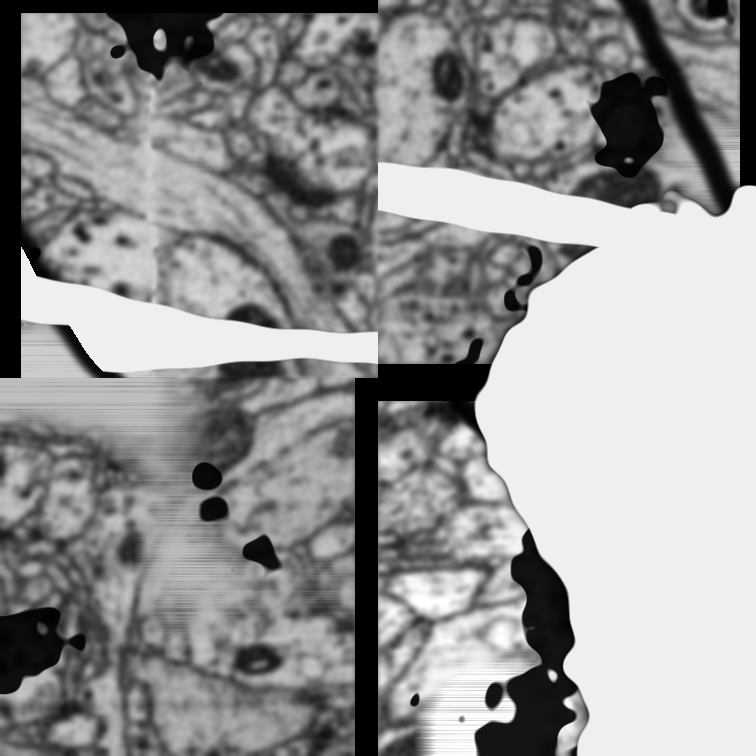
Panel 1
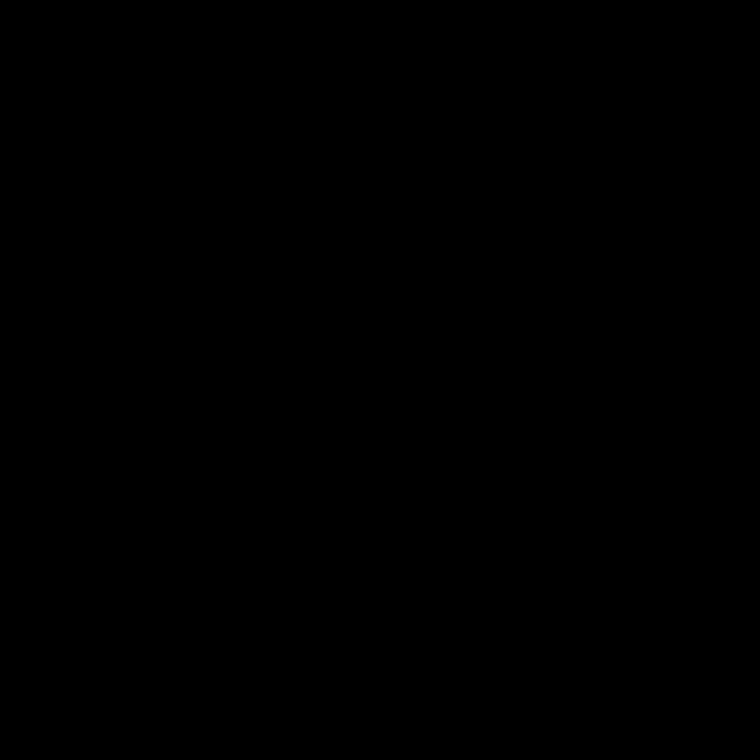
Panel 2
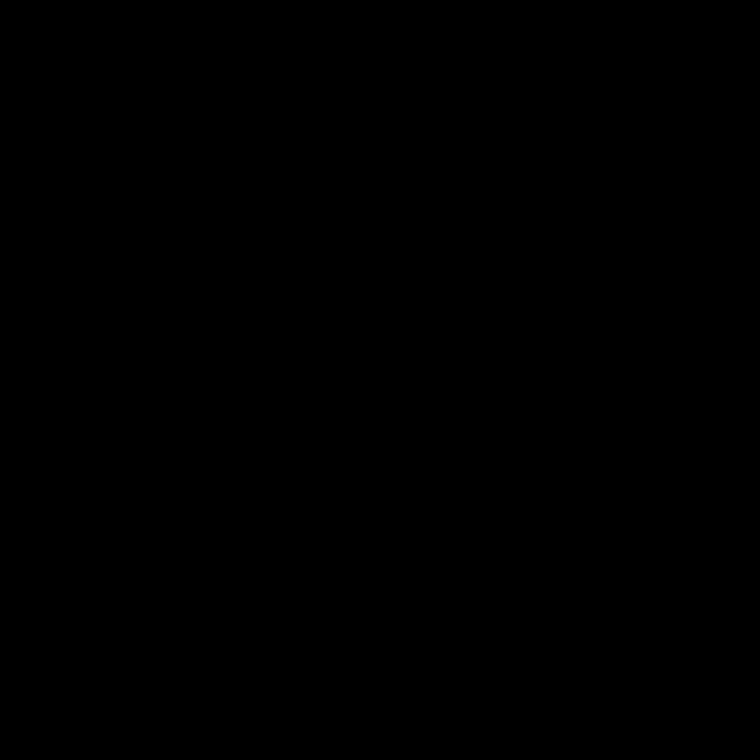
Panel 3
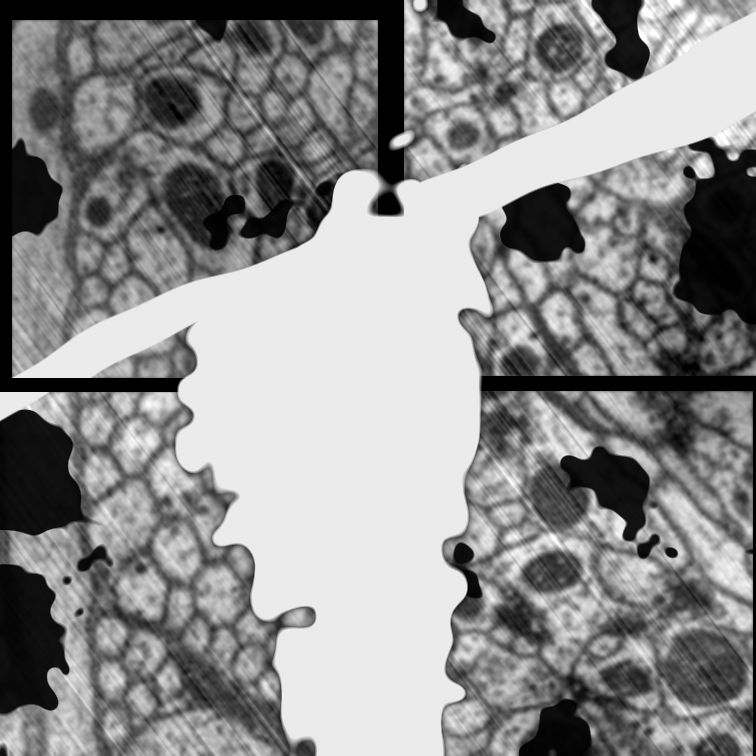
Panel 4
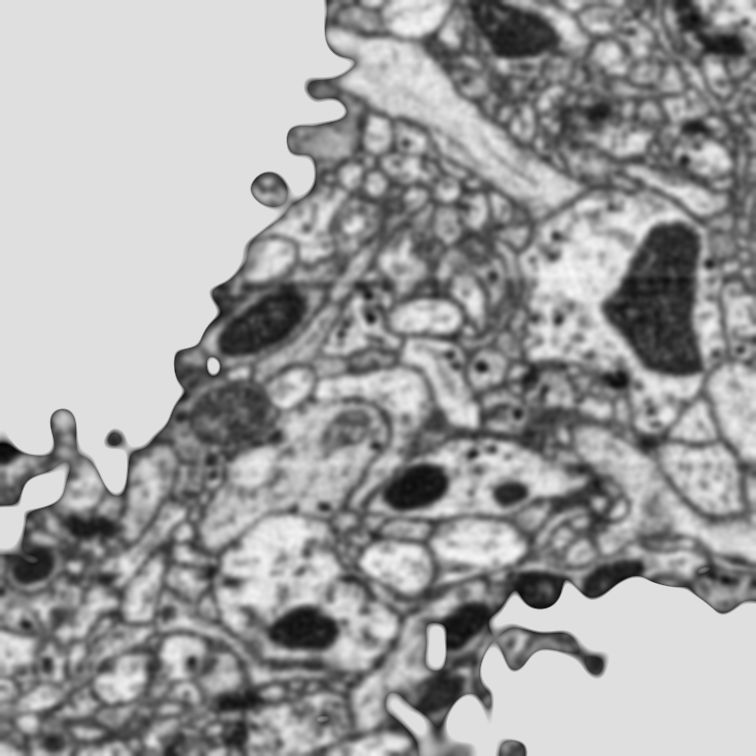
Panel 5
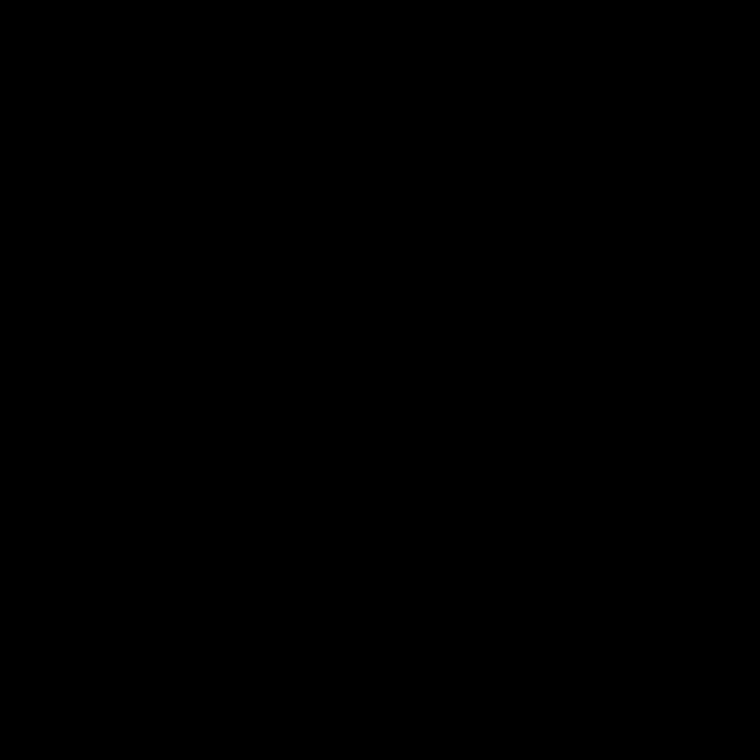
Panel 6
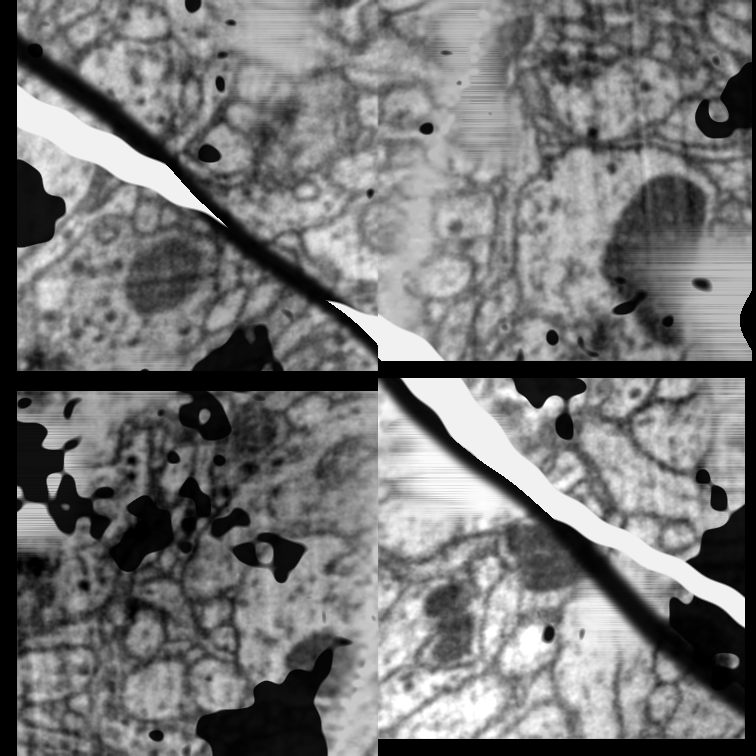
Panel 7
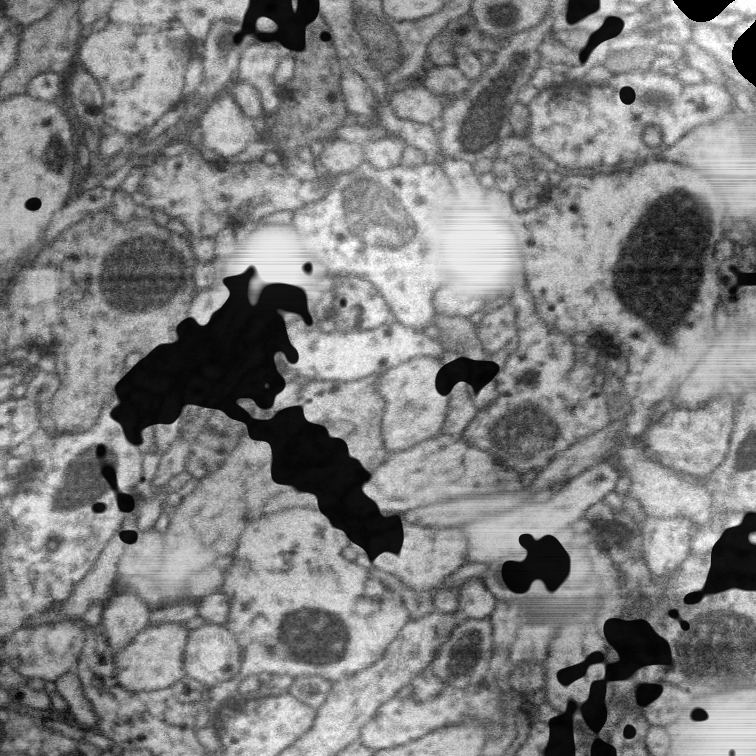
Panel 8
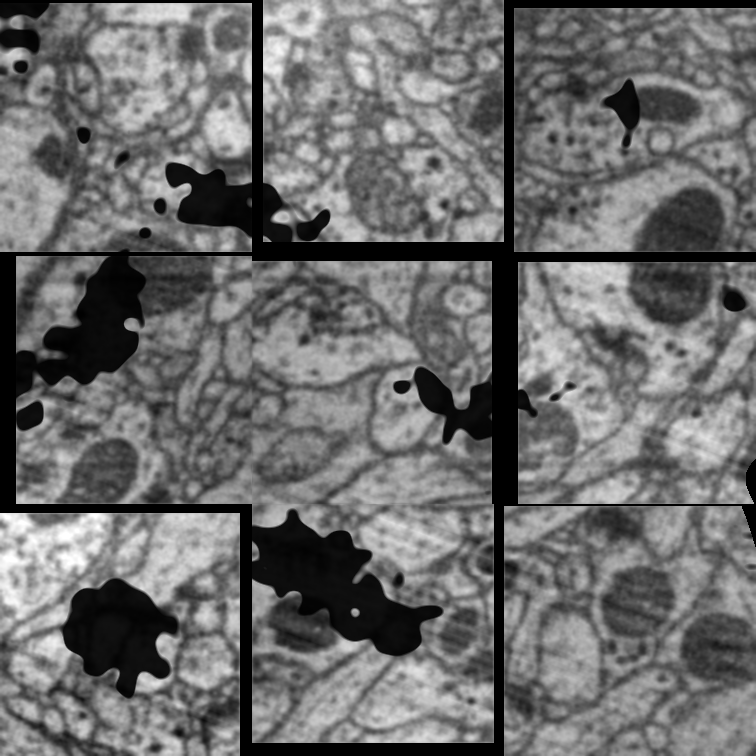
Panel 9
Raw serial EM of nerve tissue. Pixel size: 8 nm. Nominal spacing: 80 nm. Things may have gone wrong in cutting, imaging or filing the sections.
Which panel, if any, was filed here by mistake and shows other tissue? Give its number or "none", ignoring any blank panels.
4

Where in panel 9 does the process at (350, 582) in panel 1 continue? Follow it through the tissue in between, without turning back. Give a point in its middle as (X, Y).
(414, 540)

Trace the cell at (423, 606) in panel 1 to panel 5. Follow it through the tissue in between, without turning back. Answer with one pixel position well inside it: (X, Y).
(466, 548)

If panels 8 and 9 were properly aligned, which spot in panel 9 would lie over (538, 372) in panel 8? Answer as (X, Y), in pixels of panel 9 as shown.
(551, 382)

